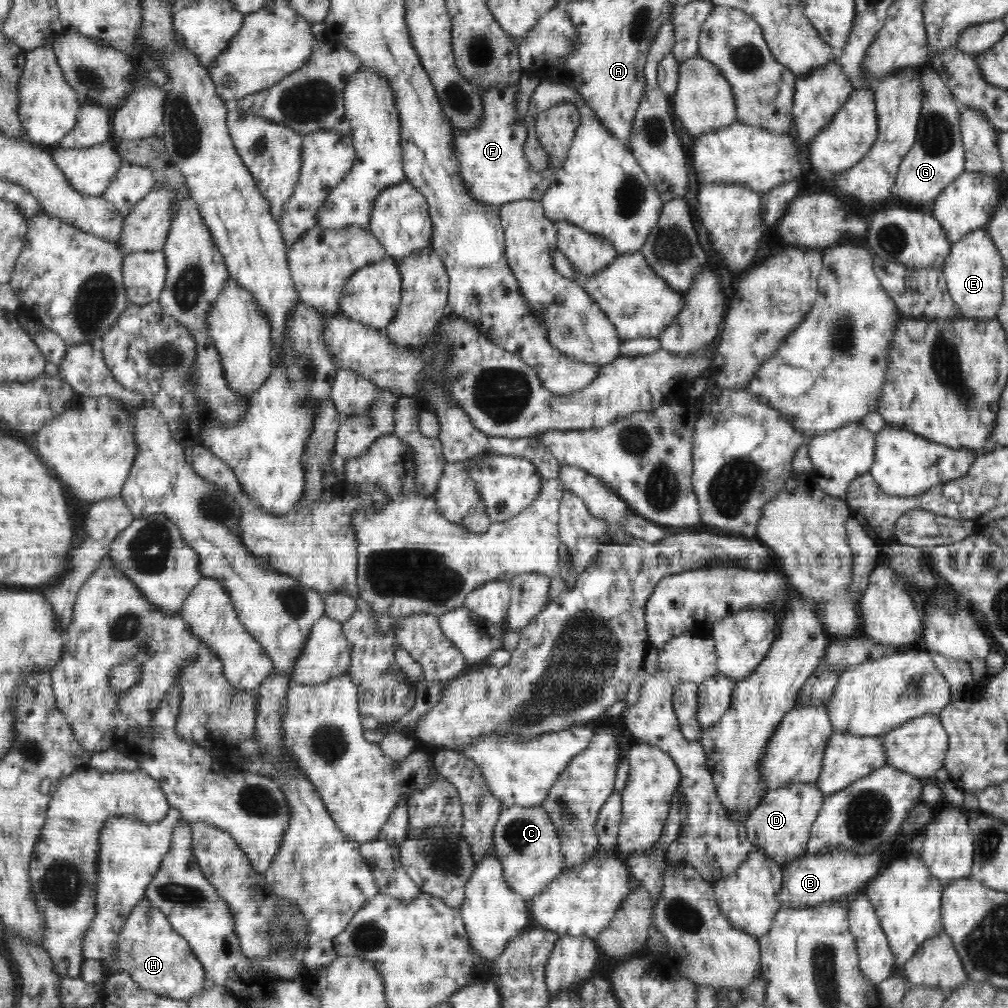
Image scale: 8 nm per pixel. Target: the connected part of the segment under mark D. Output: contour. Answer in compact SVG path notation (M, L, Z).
M790 783L768 791L744 822L750 843L756 851L762 851L773 858L779 868L788 867L800 856L807 854L811 826L822 808L825 797L815 783Z

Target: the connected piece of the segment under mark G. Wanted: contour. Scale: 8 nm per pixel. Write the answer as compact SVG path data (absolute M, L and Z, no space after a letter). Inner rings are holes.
M924 68L922 81L922 110L914 146L905 154L895 180L896 194L910 202L932 202L964 172L965 150L960 128L960 104L934 70Z

